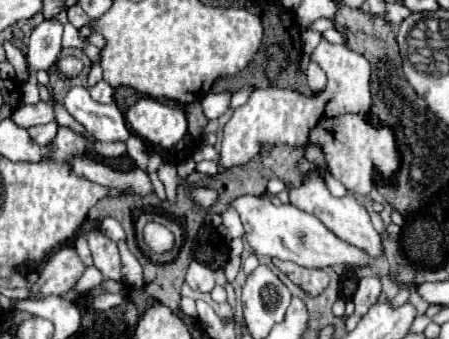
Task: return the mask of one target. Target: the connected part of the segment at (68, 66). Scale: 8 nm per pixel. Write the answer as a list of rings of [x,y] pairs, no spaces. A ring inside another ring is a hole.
[[[65,57],[65,59],[57,61],[57,71],[63,73],[65,77],[73,77],[73,75],[77,75],[81,69],[83,69],[83,65],[81,65],[81,61],[75,59],[75,57]]]

